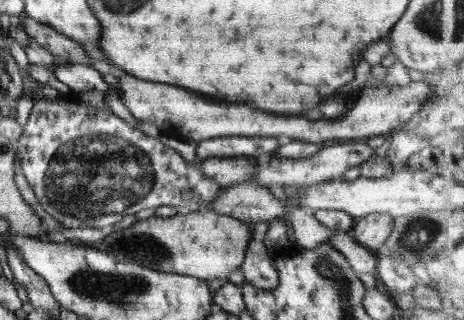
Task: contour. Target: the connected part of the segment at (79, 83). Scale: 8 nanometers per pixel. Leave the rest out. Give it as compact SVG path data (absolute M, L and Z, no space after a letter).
M58 62L52 69L59 81L62 81L73 92L87 92L94 89L97 91L115 91L120 95L118 87L105 82L103 74L86 64L71 64Z

